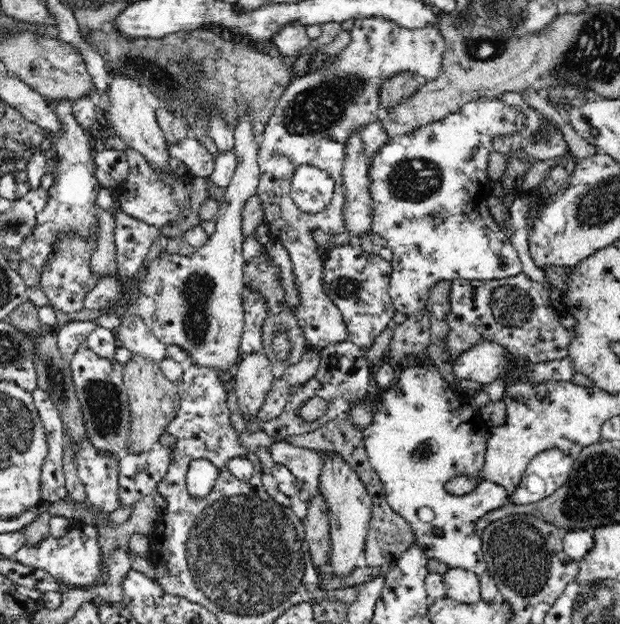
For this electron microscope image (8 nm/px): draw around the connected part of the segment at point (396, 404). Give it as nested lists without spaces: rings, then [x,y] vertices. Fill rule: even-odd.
[[[408,365],[399,370],[402,375],[398,375],[390,388],[386,388],[382,403],[376,407],[372,421],[363,430],[366,454],[385,490],[389,508],[409,525],[417,547],[424,552],[424,556],[446,563],[449,568],[472,570],[472,573],[480,576],[487,571],[487,563],[477,522],[488,513],[502,508],[509,501],[511,493],[503,486],[484,479],[478,481],[475,490],[465,495],[451,495],[445,489],[445,484],[455,476],[478,477],[485,465],[491,427],[484,421],[480,410],[476,411],[470,405],[470,394],[448,385],[435,366]],[[422,507],[429,507],[436,514],[430,523],[422,523],[418,519],[418,511]]]

